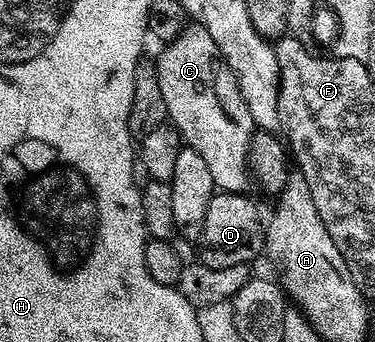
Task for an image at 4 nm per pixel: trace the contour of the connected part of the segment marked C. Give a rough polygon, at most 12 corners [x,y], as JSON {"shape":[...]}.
{"shape":[[200,24],[155,65],[168,121],[218,191],[251,186],[251,112]]}

